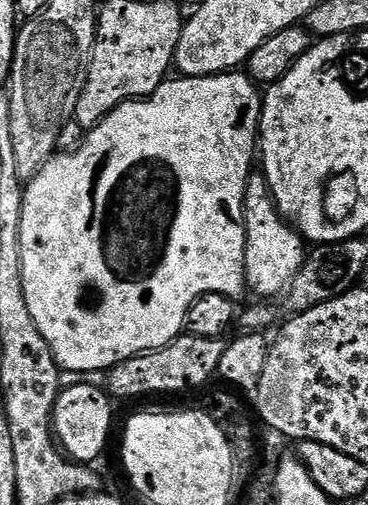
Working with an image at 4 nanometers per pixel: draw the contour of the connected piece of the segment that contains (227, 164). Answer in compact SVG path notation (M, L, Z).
M242 71L215 73L212 77L179 76L177 80L178 81L167 79L163 81L162 86L160 86L149 99L125 101L122 105L116 106L95 129L91 129L85 134L85 141L82 142L82 146L76 150L76 152L59 152L57 155L51 157L50 162L47 163L36 176L29 178L28 184L25 186L24 211L20 219L20 251L22 252L22 262L24 263L24 275L22 276L24 279L24 299L28 299L28 311L32 311L32 319L36 319L36 327L40 331L40 335L44 335L44 339L48 343L52 355L67 374L69 374L68 372L98 373L101 369L103 369L103 371L109 371L113 369L114 366L121 365L122 362L132 359L133 357L138 357L142 353L162 349L165 345L169 345L171 341L176 340L183 330L185 330L186 316L192 307L192 303L196 303L196 299L200 299L206 293L219 293L225 297L238 299L241 298L240 295L242 292L247 292L246 223L244 220L246 185L250 182L251 172L256 165L256 146L260 141L263 94L260 92L259 86L251 81L249 76Z

